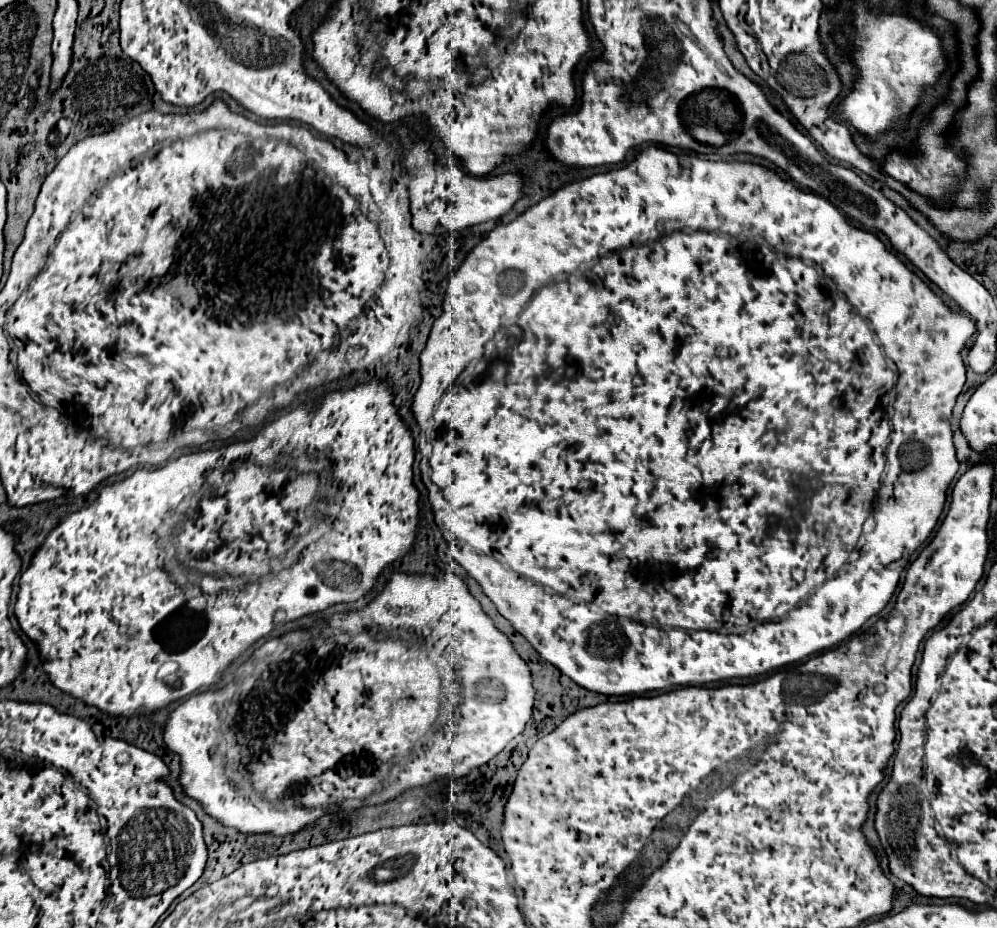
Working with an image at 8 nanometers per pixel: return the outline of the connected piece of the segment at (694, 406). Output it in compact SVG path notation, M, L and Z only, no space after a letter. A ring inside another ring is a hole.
M648 146L648 148L644 148L644 150L640 150L640 154L638 154L638 156L636 156L636 158L634 158L634 160L632 160L632 162L630 162L630 164L626 164L626 166L624 166L624 168L620 168L620 170L610 170L610 172L604 172L604 174L594 174L594 176L590 176L590 178L584 178L584 180L580 180L580 182L574 182L574 184L566 184L566 186L564 186L564 188L560 188L560 190L558 190L558 192L554 192L554 196L548 196L548 198L544 198L544 200L542 200L542 202L538 202L538 204L534 204L534 206L530 206L530 208L528 208L528 210L526 210L526 212L524 212L524 214L520 214L520 216L518 216L518 218L514 218L514 220L512 220L512 222L510 222L510 224L504 224L504 226L498 226L498 228L494 228L494 230L492 230L492 232L490 232L490 234L488 234L488 236L486 236L486 238L484 238L484 240L482 240L482 242L480 242L480 244L478 244L478 246L476 246L476 248L472 248L472 250L470 250L470 252L468 252L468 256L466 256L466 260L464 260L464 262L462 262L462 266L460 266L460 268L458 268L458 270L456 270L456 272L454 272L454 274L452 274L452 278L449 278L449 282L448 282L448 286L447 286L447 289L446 289L446 292L445 292L445 296L444 296L444 300L443 300L443 303L442 303L442 311L443 311L443 312L442 312L442 316L440 316L440 318L436 318L436 322L434 322L434 326L432 326L432 332L430 332L430 336L428 336L428 342L426 342L426 348L424 348L424 350L422 350L422 354L420 354L420 374L422 374L422 382L420 382L420 386L418 386L418 390L416 390L416 394L414 394L414 402L412 402L412 412L414 412L414 416L416 416L416 422L418 422L418 426L420 426L420 428L421 428L421 429L425 429L425 427L426 427L426 426L427 426L427 424L428 424L428 421L429 421L429 420L430 420L430 418L431 418L431 417L432 417L432 415L433 415L433 413L434 413L434 430L432 430L432 456L430 456L430 466L432 466L432 482L434 482L434 484L436 484L436 486L438 486L438 488L440 488L440 490L442 490L442 496L444 496L444 498L446 498L446 500L448 500L448 502L450 502L450 504L452 504L452 506L454 506L454 508L456 508L456 520L454 520L454 524L452 524L452 532L454 532L454 534L456 534L456 538L460 538L460 540L464 540L464 541L463 541L463 542L460 542L460 540L459 540L459 539L456 539L456 540L454 540L454 542L452 542L452 544L450 544L450 548L448 548L448 554L450 554L450 556L452 556L452 558L454 558L454 560L456 560L456 562L458 562L458 564L462 564L462 566L464 566L464 568L466 568L466 572L468 572L468 574L470 574L470 576L472 576L472 578L474 578L474 580L476 580L476 582L478 582L478 584L480 584L480 586L482 586L482 590L484 590L484 594L486 594L486 596L488 596L488 598L490 598L490 600L492 600L492 602L494 602L494 604L496 604L496 608L498 608L498 612L500 612L500 614L502 614L502 616L504 616L504 618L506 618L506 620L510 620L510 624L512 624L512 626L514 626L514 630L516 630L516 632L520 632L520 634L522 634L522 636L524 636L524 638L526 638L526 640L528 640L528 642L530 642L530 644L532 644L532 646L534 646L534 650L536 650L536 652L538 652L538 654L540 654L540 656L542 656L542 658L544 658L544 660L548 660L548 662L550 662L550 664L554 664L554 666L556 666L556 668L558 668L558 670L560 670L560 672L562 672L562 674L566 674L566 676L568 676L568 678L572 678L572 680L574 680L574 682L576 682L576 684L578 684L578 686L582 686L582 688L586 688L586 690L592 690L592 692L598 692L598 694L606 694L606 696L628 696L628 694L630 694L630 696L640 696L640 694L646 694L646 692L652 692L652 690L670 690L670 689L672 689L672 688L675 688L675 687L677 687L677 688L679 688L679 687L684 687L684 686L704 686L704 684L712 684L712 682L722 682L722 680L732 680L732 678L756 678L756 676L762 676L762 674L768 674L768 672L772 672L772 670L778 670L778 668L782 668L782 666L788 666L788 664L794 664L794 662L800 662L800 660L806 660L806 658L810 658L810 656L812 656L812 654L814 654L814 656L816 656L816 654L820 654L820 650L826 650L826 648L832 648L832 646L836 646L836 644L840 644L840 642L842 642L842 640L844 640L844 638L848 638L848 636L850 636L850 634L852 634L852 632L856 632L856 630L858 630L858 628L860 628L860 626L862 626L862 624L864 624L864 622L866 622L866 620L868 620L868 618L872 618L872 616L874 616L874 614L878 614L878 612L880 612L880 610L882 610L882 608L884 608L884 606L886 606L886 604L888 604L888 600L890 600L890 598L892 598L892 594L894 594L894 590L896 590L896 586L898 586L898 580L900 580L900 572L902 572L902 570L904 570L904 566L906 566L906 564L892 564L892 562L896 562L896 560L900 560L900 558L906 558L906 556L910 556L910 554L912 554L912 552L914 552L914 550L916 550L916 548L918 548L918 546L922 546L922 544L924 544L924 540L926 540L926 538L928 538L928 536L930 536L930 532L932 532L932 530L934 530L934 526L936 526L936 522L938 522L938 518L940 518L940 514L942 514L942 508L944 508L944 502L946 502L946 490L948 490L948 486L950 486L950 482L952 482L952 478L954 478L954 474L956 474L956 472L958 472L958 460L956 460L956 450L954 450L954 442L952 442L952 426L950 426L950 416L952 416L952 408L954 408L954 404L956 404L956 398L958 398L958 394L960 394L960 392L962 392L962 386L964 386L964 380L966 380L966 368L964 368L964 362L962 362L962 350L964 350L964 348L966 348L966 342L968 342L968 340L970 340L970 336L972 336L972 334L974 334L974 330L976 330L976 324L974 324L974 320L970 320L970 318L968 318L968 316L966 316L966 314L962 314L962 312L956 312L956 310L954 310L954 308L950 308L950 306L948 306L948 304L946 304L946 302L944 302L944 300L942 300L942 298L940 298L940 296L938 296L938 294L936 294L936 292L934 292L934 290L932 290L932 288L930 288L930 286L928 286L928 284L926 284L926 282L924 282L924 280L922 280L922 278L920 278L920 276L918 276L918 274L914 274L914 272L912 272L912 270L910 270L910 268L908 268L908 266L906 266L906 264L904 264L904 262L900 262L900 260L898 260L898 258L896 258L896 256L894 256L894 254L890 254L890 252L888 252L888 250L886 250L886 246L884 246L884 242L882 242L882 240L880 240L880 238L878 238L878 236L876 236L876 234L872 234L872 232L868 232L868 230L860 230L860 228L858 228L858 226L854 226L854 224L852 224L852 222L850 222L850 220L848 220L848 218L846 218L846 216L844 216L844 214L842 214L842 212L840 212L840 210L838 210L838 208L836 208L836 206L832 206L832 204L830 204L830 202L828 202L828 200L824 200L824 198L822 198L822 196L818 196L818 194L814 194L814 192L810 192L810 190L806 190L806 188L800 188L800 186L796 186L796 184L794 184L794 182L792 182L792 180L790 180L790 178L784 178L784 176L780 176L780 174L776 174L776 172L774 172L774 170L770 170L770 168L766 168L766 166L760 166L760 164L754 164L754 162L740 162L740 160L722 160L722 162L714 162L714 160L708 160L708 158L702 158L702 156L698 156L698 154L674 154L674 152L670 152L670 150L664 150L664 148L658 148L658 146ZM746 200L758 200L758 204L762 204L762 212L746 212ZM659 225L662 225L662 226L666 226L666 232L662 232L662 233L660 233L660 232L659 232L659 231L658 231L658 229L657 229L657 227L658 227L658 226L659 226ZM740 228L742 228L742 232L744 232L744 234L748 234L748 236L750 236L750 234L758 234L758 236L762 236L762 238L764 238L764 240L766 240L766 242L768 242L768 244L770 244L770 246L772 246L772 248L770 248L770 246L756 246L756 244L752 244L752 242L748 242L748 240L744 240L744 238L742 238L742 240L738 240L738 238L734 238L734 236L740 236ZM488 356L489 356L489 358L490 358L490 357L492 357L492 356L494 356L494 358L492 358L492 360L490 360L490 364L488 364L488 368L486 368L486 370L484 370L484 372L480 372L480 374L478 374L478 376L462 376L462 378L460 378L460 380L464 380L464 382L460 382L460 384L456 384L456 394L454 394L454 388L452 388L452 386L450 386L450 384L452 384L452 382L454 382L454 380L458 380L458 376L460 376L460 374L462 374L462 370L464 370L464 368L466 368L466 366L468 366L468 362L472 362L472 361L474 361L474 360L476 360L476 358L480 358L480 357L481 357L481 358L484 358L484 357L485 357L485 358L487 358L487 357L488 357ZM834 398L842 398L842 400L844 400L844 406L842 406L842 408L840 408L840 410L836 410L836 414L838 414L838 416L840 416L840 418L838 418L838 422L836 422L836 416L832 416L832 418L828 418L828 414L824 414L824 412L822 412L822 410L826 410L826 408L828 408L828 404L832 404L832 400L834 400ZM850 552L860 552L860 558L858 558L858 560L854 560L854 562L848 562L848 564L846 564L846 566L844 566L844 568L842 568L842 564L844 564L844 562L846 562L846 560L848 560L848 556L850 556ZM498 566L506 566L506 570L512 570L512 572L506 572L506 570L504 570L504 572L498 572L498 570L500 570L500 568L498 568Z

